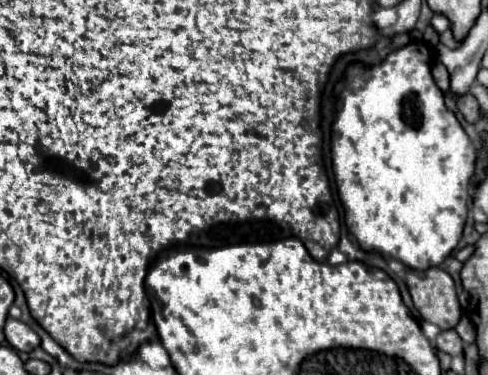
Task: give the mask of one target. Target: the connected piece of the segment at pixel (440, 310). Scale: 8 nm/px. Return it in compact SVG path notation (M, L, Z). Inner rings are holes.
M441 268L419 272L419 278L405 278L413 304L423 320L437 324L441 330L455 328L461 306L455 294L453 278Z

